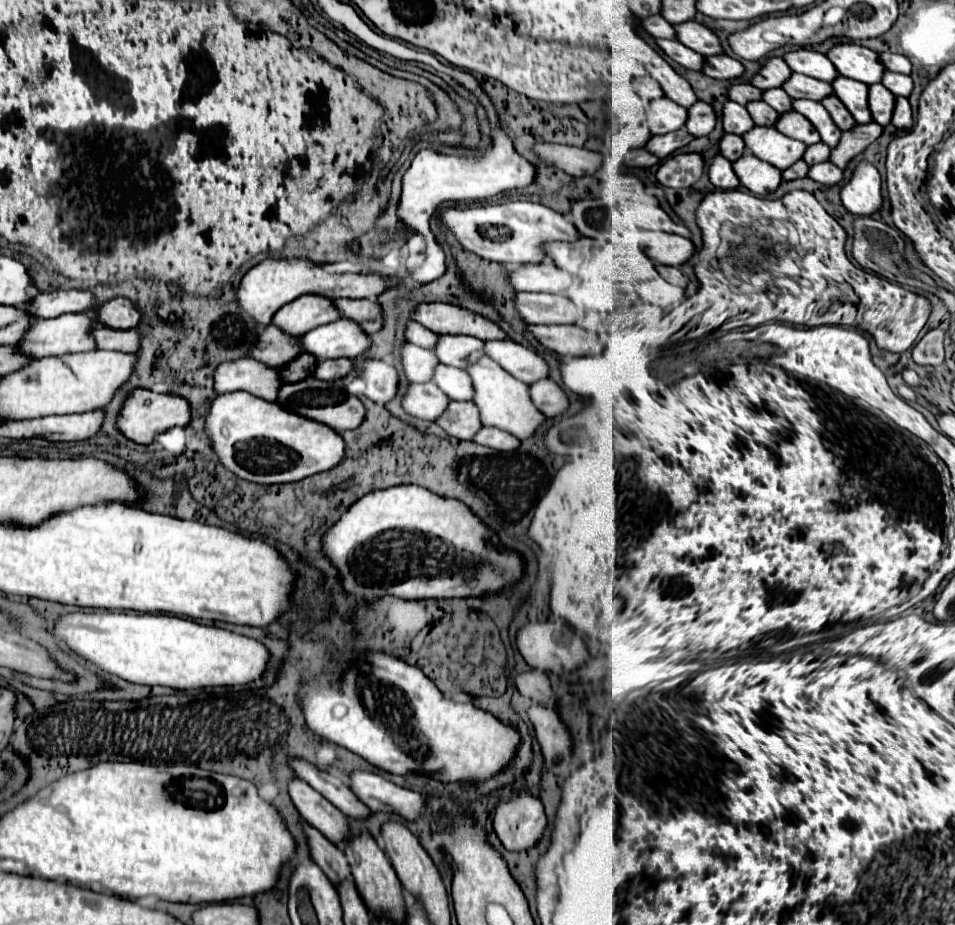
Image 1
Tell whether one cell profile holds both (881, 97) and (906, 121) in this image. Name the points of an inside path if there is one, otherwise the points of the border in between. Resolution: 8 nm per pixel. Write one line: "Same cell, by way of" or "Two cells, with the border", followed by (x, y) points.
Two cells, with the border (891, 124), (894, 109), (896, 106), (897, 96)

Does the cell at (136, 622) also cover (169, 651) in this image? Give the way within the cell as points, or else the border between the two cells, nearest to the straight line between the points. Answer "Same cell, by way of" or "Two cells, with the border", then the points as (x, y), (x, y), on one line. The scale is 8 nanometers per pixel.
Same cell, by way of (163, 653)

